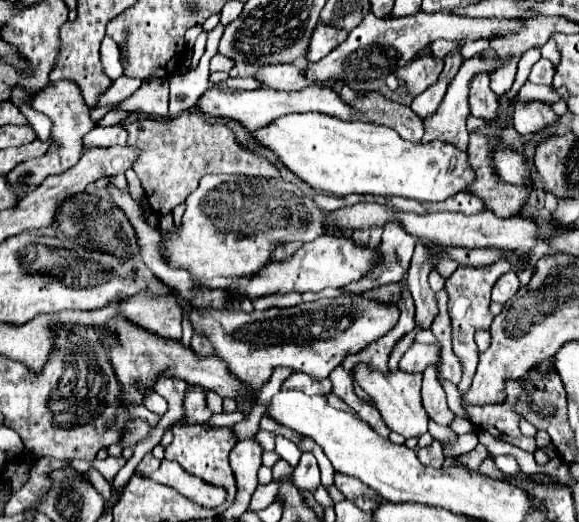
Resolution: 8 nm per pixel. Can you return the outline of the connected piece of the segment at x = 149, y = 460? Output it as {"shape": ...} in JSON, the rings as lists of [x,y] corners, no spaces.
{"shape":[[[147,454],[143,460],[141,460],[141,464],[137,466],[137,474],[139,476],[145,476],[145,474],[151,474],[151,472],[155,472],[157,468],[159,468],[159,460],[157,458],[153,458],[153,454]]]}

